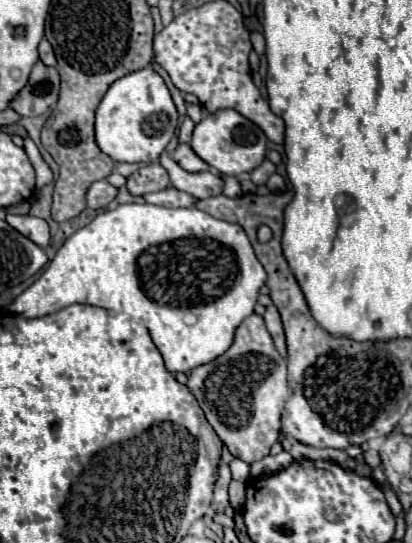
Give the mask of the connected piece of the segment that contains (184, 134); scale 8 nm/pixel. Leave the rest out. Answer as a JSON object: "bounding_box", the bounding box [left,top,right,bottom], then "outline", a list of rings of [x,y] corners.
{"bounding_box":[179,117,195,143],"outline":[[[186,117],[179,128],[179,143],[190,143],[194,127],[195,123],[189,117]]]}

